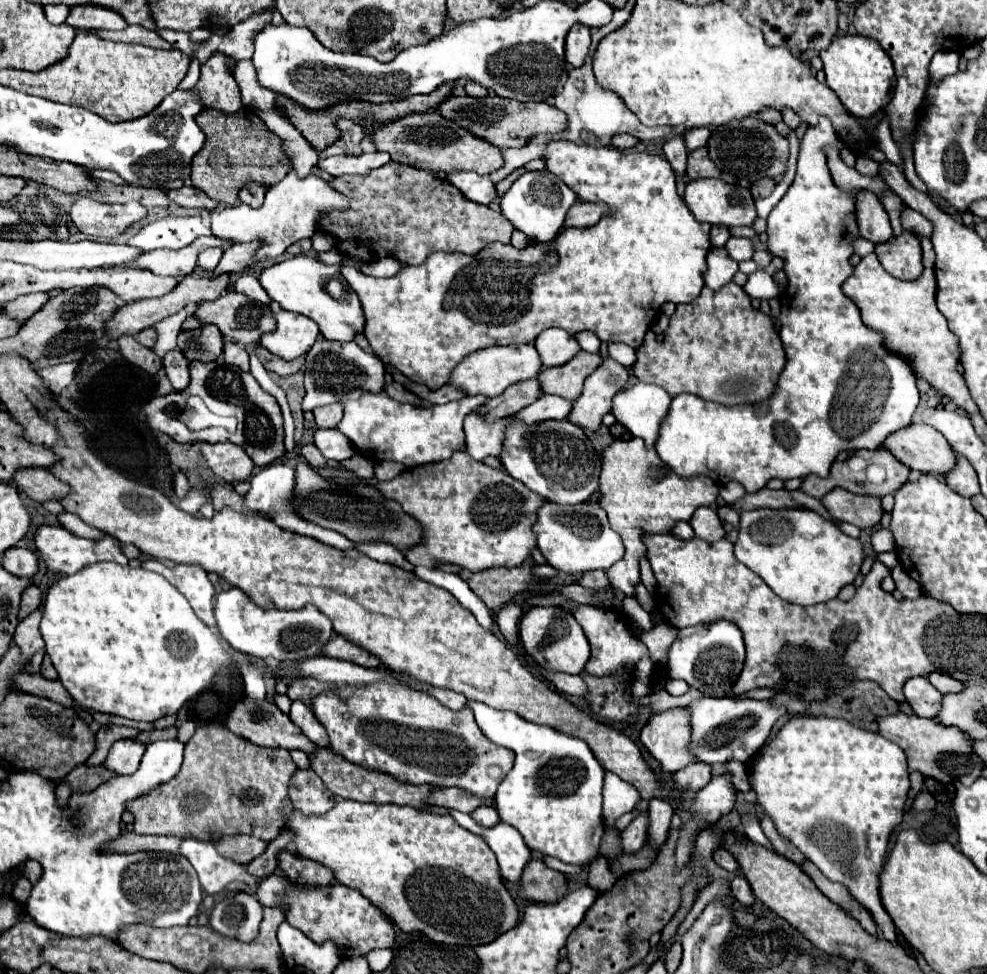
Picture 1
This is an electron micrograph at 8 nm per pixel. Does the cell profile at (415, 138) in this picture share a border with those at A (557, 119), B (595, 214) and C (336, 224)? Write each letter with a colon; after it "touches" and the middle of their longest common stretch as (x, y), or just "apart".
A: touches (468, 130)
B: apart
C: touches (412, 166)

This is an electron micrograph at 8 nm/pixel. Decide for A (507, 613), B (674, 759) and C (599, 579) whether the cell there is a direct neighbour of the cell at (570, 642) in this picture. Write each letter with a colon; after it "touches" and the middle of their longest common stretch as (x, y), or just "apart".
A: touches (518, 628)
B: apart
C: apart

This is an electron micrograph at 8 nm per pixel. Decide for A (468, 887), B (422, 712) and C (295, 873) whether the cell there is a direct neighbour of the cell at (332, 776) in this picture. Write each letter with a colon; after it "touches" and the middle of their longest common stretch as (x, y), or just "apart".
A: touches (379, 803)
B: touches (378, 770)
C: apart

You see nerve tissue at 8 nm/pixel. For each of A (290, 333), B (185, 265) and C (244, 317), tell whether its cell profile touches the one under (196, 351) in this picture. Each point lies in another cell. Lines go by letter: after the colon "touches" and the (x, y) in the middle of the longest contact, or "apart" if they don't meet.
A: apart
B: apart
C: touches (217, 328)

